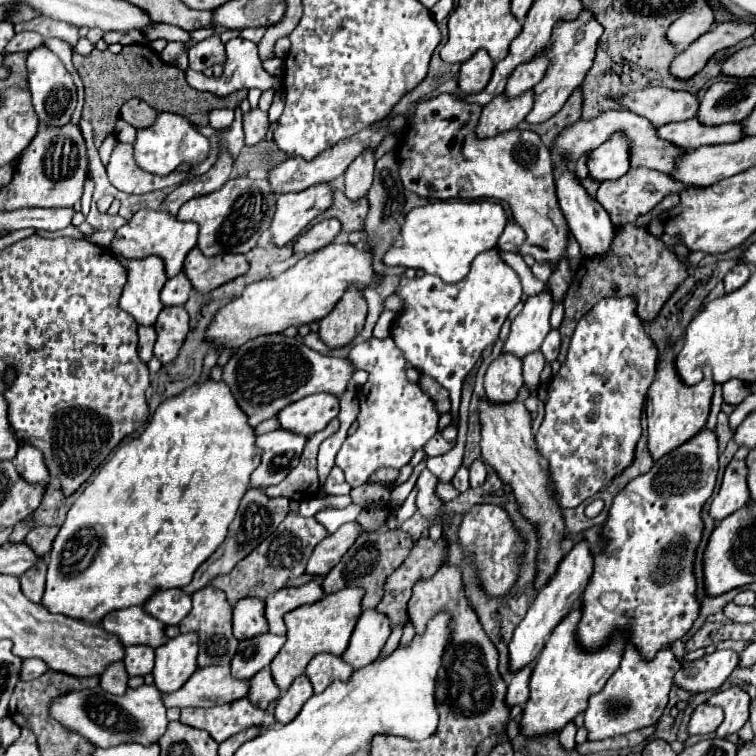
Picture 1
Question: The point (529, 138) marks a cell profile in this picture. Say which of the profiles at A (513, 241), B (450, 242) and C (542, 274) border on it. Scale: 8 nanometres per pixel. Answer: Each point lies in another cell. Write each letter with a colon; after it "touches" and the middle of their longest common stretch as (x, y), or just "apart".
A: touches (524, 232)
B: touches (466, 200)
C: touches (545, 261)

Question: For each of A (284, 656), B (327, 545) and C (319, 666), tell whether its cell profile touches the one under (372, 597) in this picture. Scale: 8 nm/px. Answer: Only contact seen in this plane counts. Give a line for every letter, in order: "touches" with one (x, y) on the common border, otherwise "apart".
A: touches (350, 586)
B: touches (344, 554)
C: apart

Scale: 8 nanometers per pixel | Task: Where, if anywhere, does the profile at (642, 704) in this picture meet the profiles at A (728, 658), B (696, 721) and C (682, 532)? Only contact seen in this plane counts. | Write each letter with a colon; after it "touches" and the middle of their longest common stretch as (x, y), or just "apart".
A: touches (676, 673)
B: apart
C: touches (643, 654)

